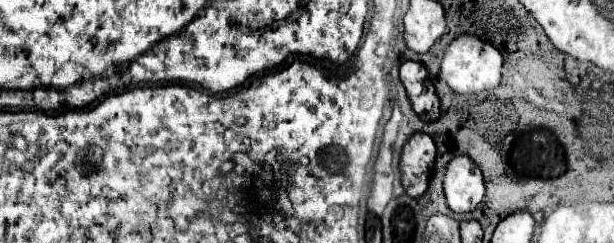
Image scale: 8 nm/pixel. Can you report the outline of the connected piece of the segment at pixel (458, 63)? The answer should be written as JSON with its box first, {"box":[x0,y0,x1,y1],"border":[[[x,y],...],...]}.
{"box":[440,34,502,94],"border":[[[460,34],[446,46],[440,64],[440,76],[458,94],[478,94],[484,90],[492,90],[500,84],[502,54],[496,46],[480,40],[476,34]]]}

